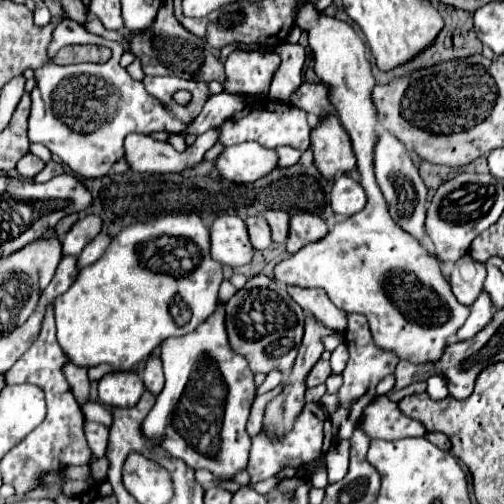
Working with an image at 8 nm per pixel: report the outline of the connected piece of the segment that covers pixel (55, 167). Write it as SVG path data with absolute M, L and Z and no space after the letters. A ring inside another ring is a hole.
M51 159L51 161L45 165L45 169L43 169L37 177L33 177L33 181L37 181L37 183L49 181L49 179L53 179L55 175L61 175L61 173L65 173L65 167L63 167L61 163L57 163L57 161Z

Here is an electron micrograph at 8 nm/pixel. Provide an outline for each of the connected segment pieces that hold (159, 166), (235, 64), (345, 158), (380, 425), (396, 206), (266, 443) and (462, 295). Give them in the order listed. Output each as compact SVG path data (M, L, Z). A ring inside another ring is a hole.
M213 127L207 133L199 135L185 153L177 153L171 143L155 141L151 135L127 135L125 139L125 159L131 165L131 171L137 173L167 173L183 171L197 165L203 155L217 143L221 127Z
M235 51L225 61L227 81L223 87L227 93L269 93L271 79L280 63L281 58L274 51Z
M333 113L321 117L319 125L311 129L311 149L315 153L315 165L327 179L335 177L339 171L355 169L351 139Z
M375 397L373 403L365 409L365 415L359 423L371 439L395 441L403 437L423 437L425 427L423 423L403 415L397 403L389 401L387 397Z
M381 133L377 147L375 147L375 175L377 175L377 183L385 195L385 201L389 205L389 213L393 217L393 221L407 231L409 235L413 235L417 241L421 241L425 237L425 203L427 203L427 187L423 183L423 179L419 177L417 167L413 165L407 149L403 147L403 143L393 137L391 133Z
M307 403L305 411L299 415L293 431L289 435L285 435L285 439L273 443L263 433L253 437L253 445L251 445L251 453L249 453L249 465L247 465L247 471L251 475L251 483L269 479L277 471L281 471L283 467L291 467L291 463L295 467L301 467L309 461L315 461L315 459L323 457L329 451L331 443L333 443L333 431L331 431L329 417L323 413L319 403Z
M463 255L463 259L455 263L455 269L449 277L449 285L455 299L467 307L481 295L483 281L485 281L485 265L477 263L469 255Z

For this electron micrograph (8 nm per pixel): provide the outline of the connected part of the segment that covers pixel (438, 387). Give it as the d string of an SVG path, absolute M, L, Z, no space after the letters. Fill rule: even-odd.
M429 377L427 379L427 393L431 399L435 401L441 401L447 397L447 387L445 387L445 381L441 377Z

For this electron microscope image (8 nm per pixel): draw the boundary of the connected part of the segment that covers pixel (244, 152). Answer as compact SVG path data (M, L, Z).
M241 143L223 149L215 159L215 167L227 181L253 183L271 173L277 165L275 151L261 147L259 143Z

